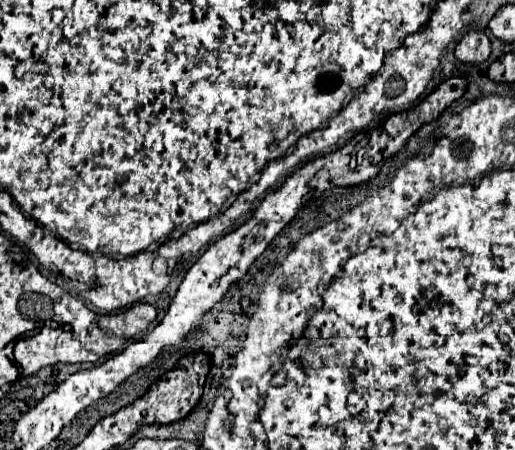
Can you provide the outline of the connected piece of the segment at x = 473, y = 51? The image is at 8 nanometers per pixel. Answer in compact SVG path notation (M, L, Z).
M470 30L462 36L462 40L456 44L454 50L456 58L462 62L470 62L470 64L480 64L490 56L490 40L484 32L478 30Z

